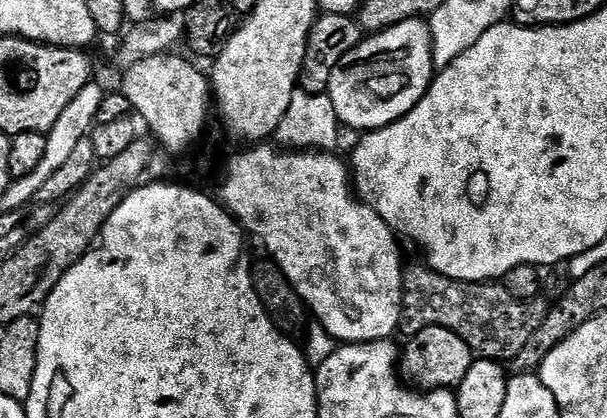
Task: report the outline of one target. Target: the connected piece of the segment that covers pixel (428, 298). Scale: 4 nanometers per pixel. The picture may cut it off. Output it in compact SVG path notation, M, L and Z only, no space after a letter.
M428 265L413 266L404 271L407 322L413 328L442 326L459 336L471 347L478 359L492 358L502 364L516 358L523 344L543 324L546 303L541 300L520 302L510 298L504 285L493 282L453 282L430 270Z

